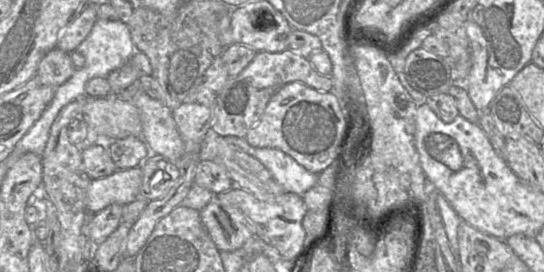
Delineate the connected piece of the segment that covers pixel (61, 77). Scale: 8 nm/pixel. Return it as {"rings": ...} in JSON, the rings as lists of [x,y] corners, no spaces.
{"rings":[[[54,48],[40,60],[36,76],[44,85],[56,88],[67,81],[74,71],[70,53]]]}

